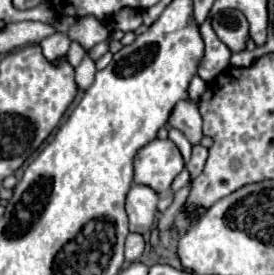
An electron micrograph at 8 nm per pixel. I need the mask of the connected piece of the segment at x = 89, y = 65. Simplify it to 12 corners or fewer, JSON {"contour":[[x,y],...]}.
{"contour":[[84,56],[76,68],[78,88],[88,90],[96,74],[94,62]]}

